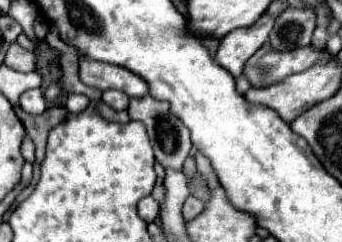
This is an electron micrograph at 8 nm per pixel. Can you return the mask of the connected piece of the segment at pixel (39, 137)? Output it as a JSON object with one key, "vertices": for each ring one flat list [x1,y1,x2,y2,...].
{"vertices":[[48,107,42,115,28,115,22,109,16,109,16,115,20,117,20,121,24,123,30,139,34,141,36,147,36,159,34,165,38,165,44,159,44,149,46,149,46,137,48,131,60,123,60,119,64,119,66,109,64,107]]}

